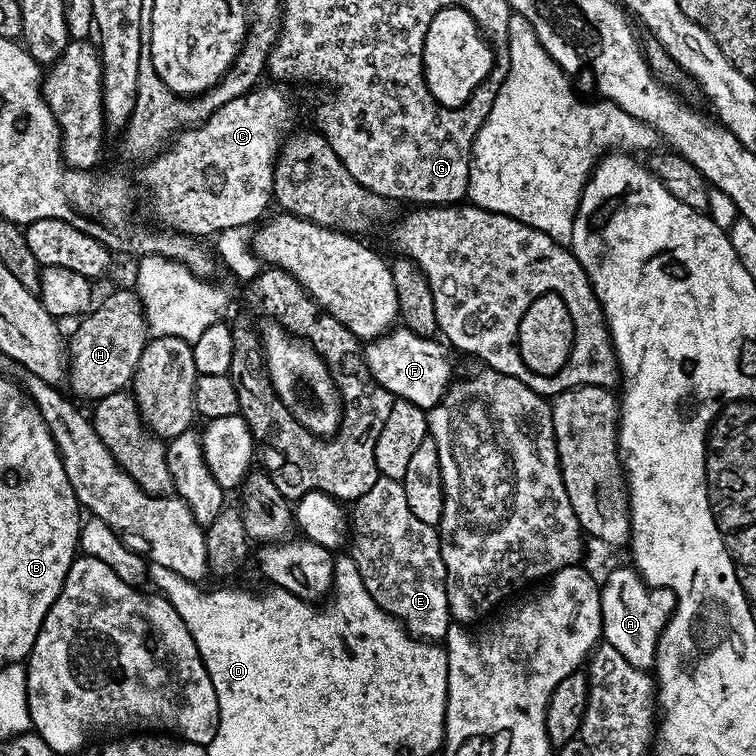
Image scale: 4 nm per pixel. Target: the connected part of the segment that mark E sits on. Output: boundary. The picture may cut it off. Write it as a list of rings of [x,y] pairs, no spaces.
[[[381,476],[374,482],[374,486],[370,486],[370,490],[366,490],[366,494],[354,501],[350,508],[351,538],[350,555],[358,566],[358,574],[362,574],[366,590],[370,590],[370,598],[378,602],[382,611],[399,620],[407,628],[409,636],[429,642],[443,641],[448,634],[450,617],[448,571],[440,553],[440,533],[433,525],[421,522],[410,511],[410,505],[406,503],[406,490],[401,481]]]

